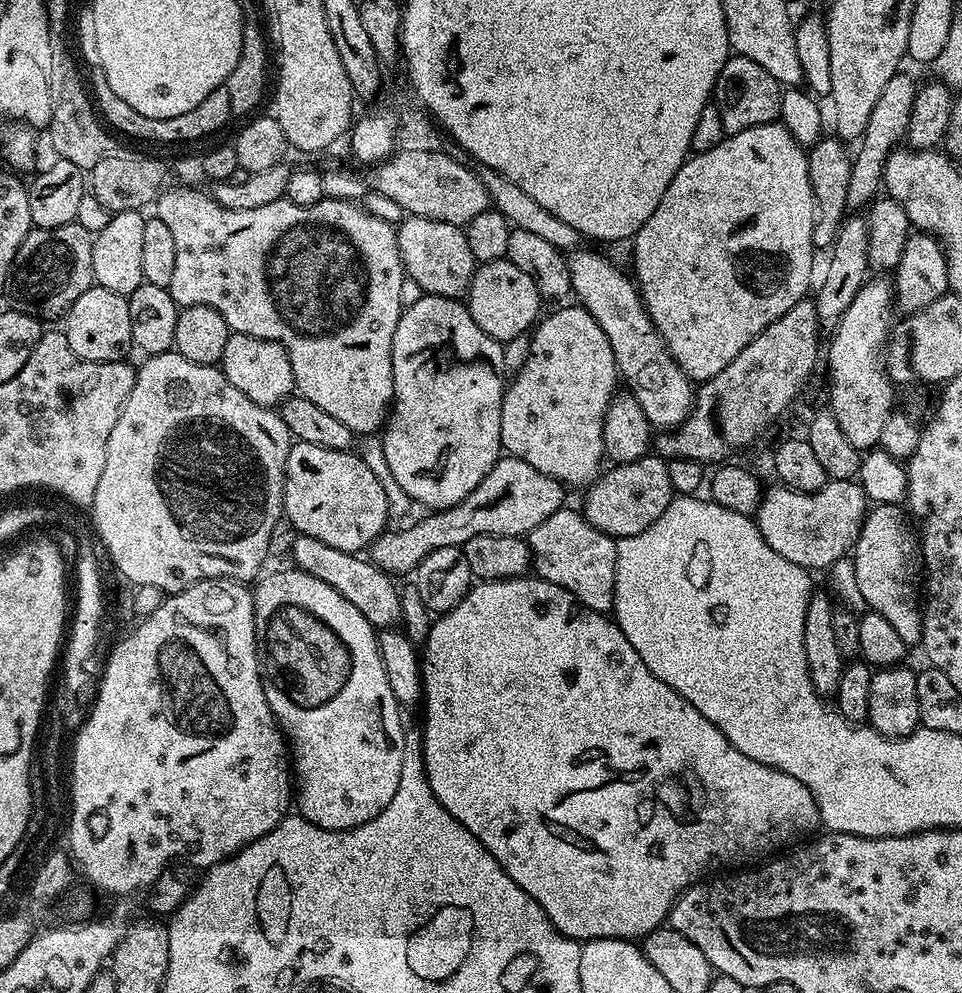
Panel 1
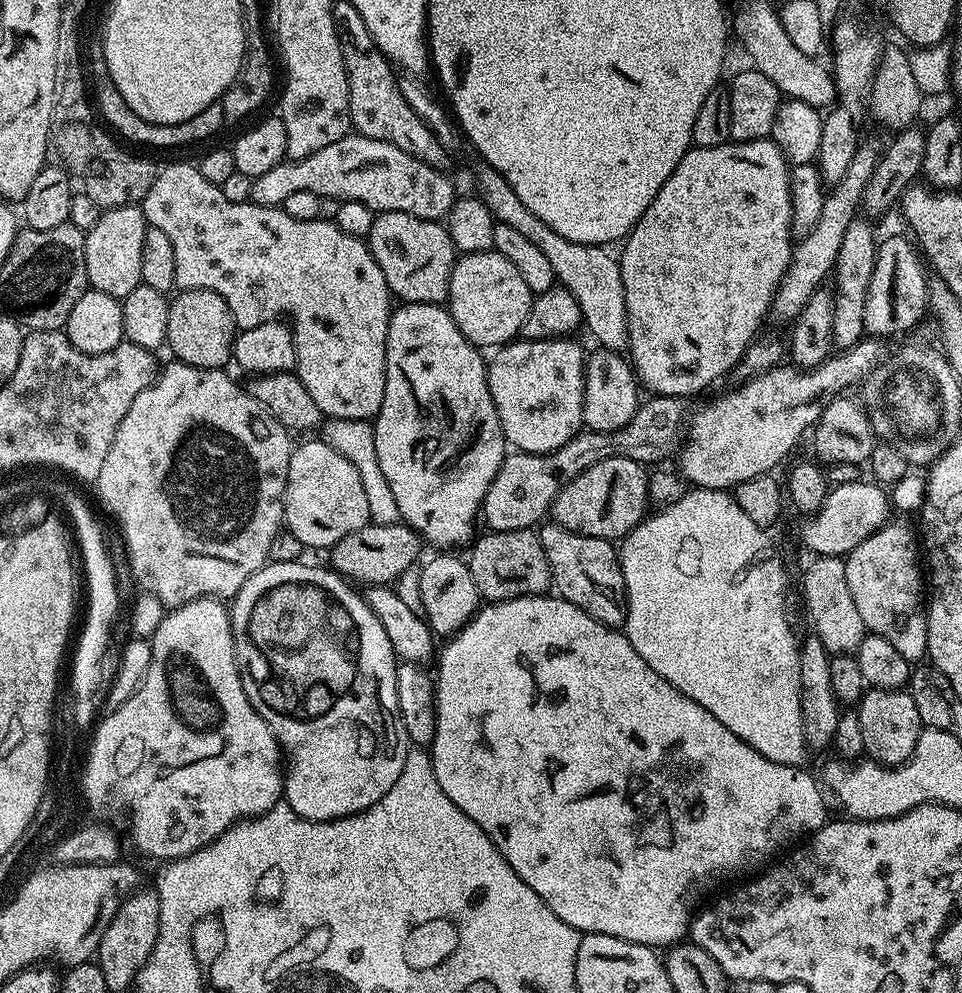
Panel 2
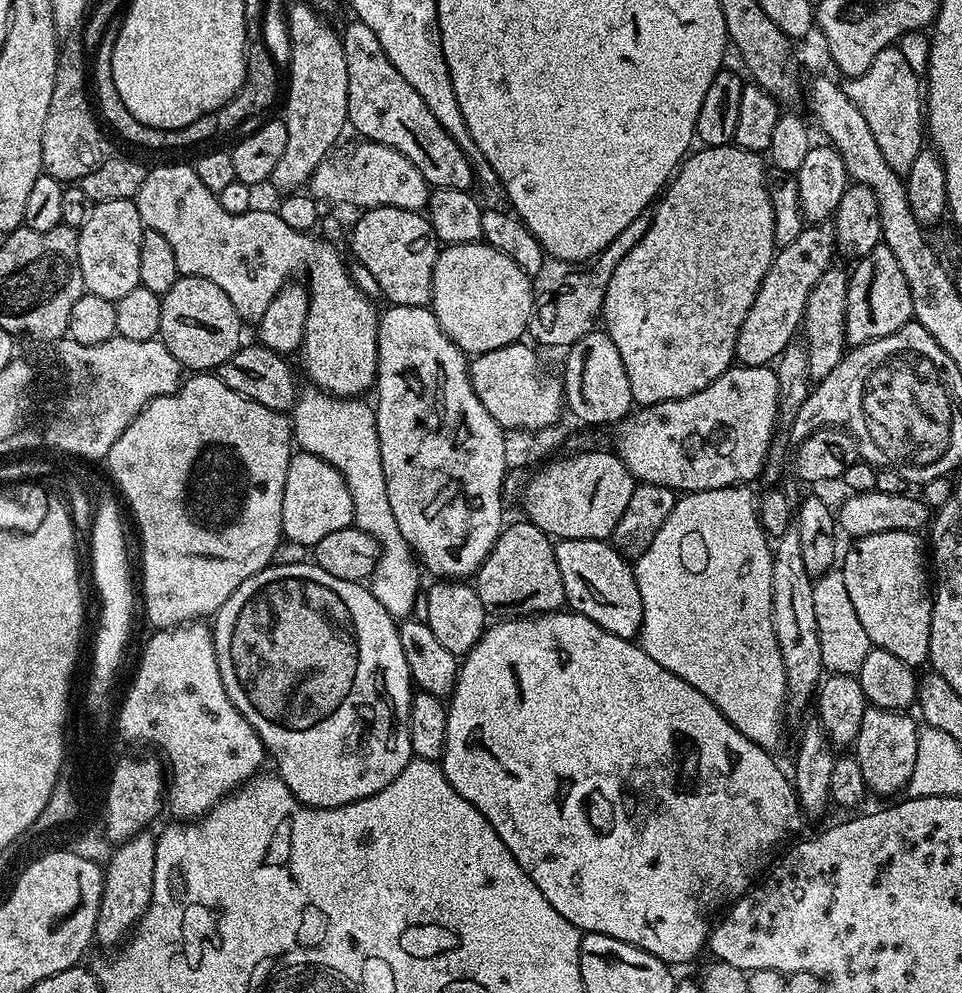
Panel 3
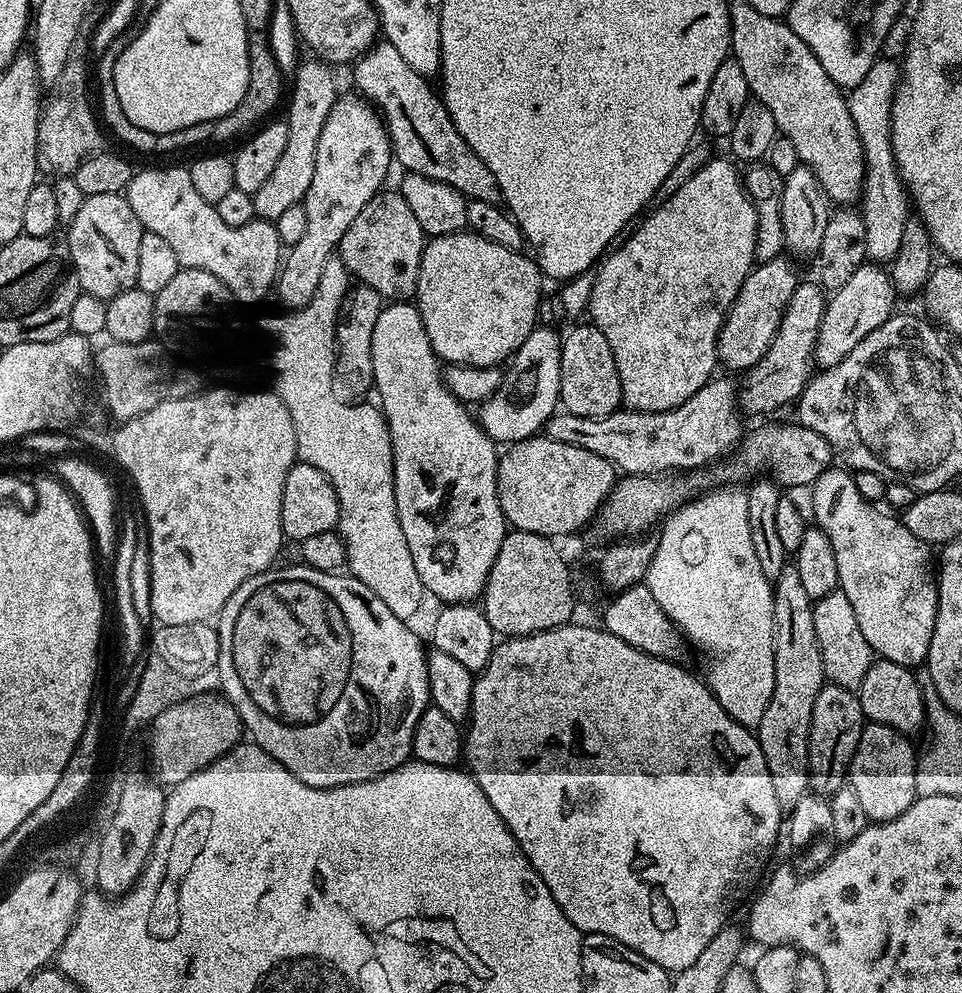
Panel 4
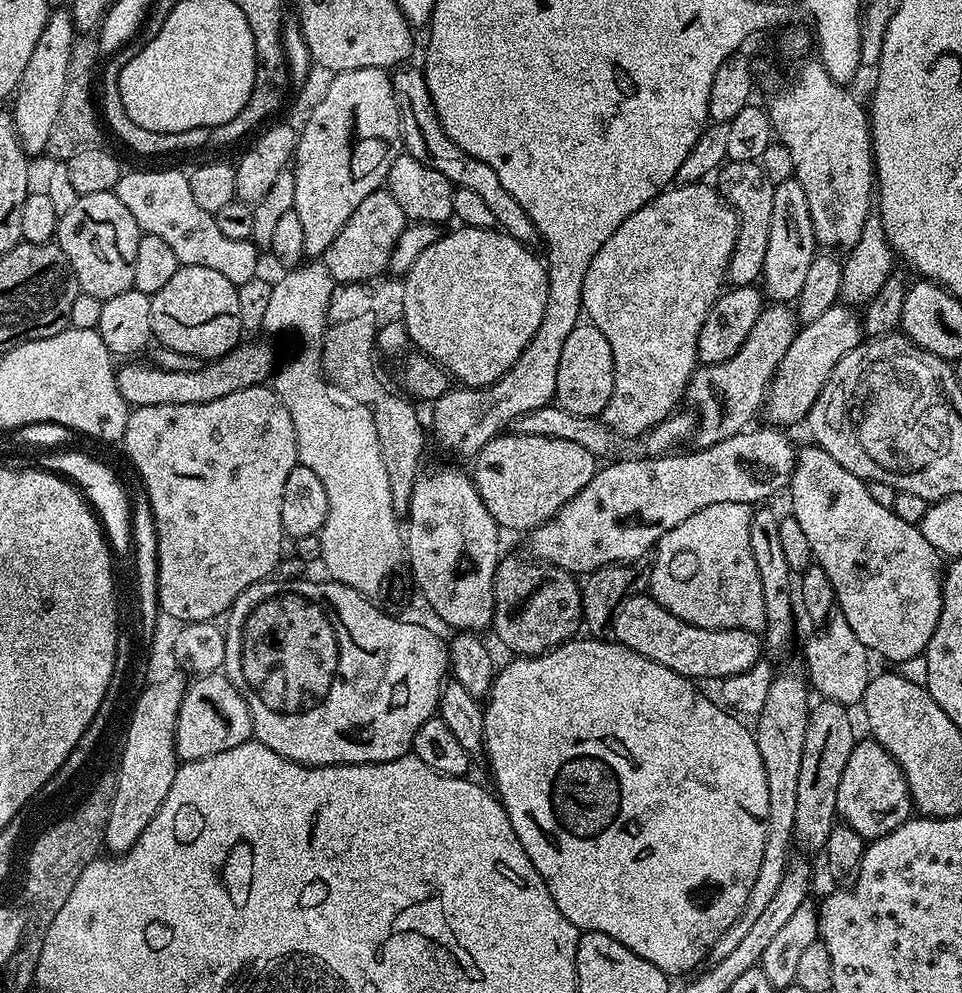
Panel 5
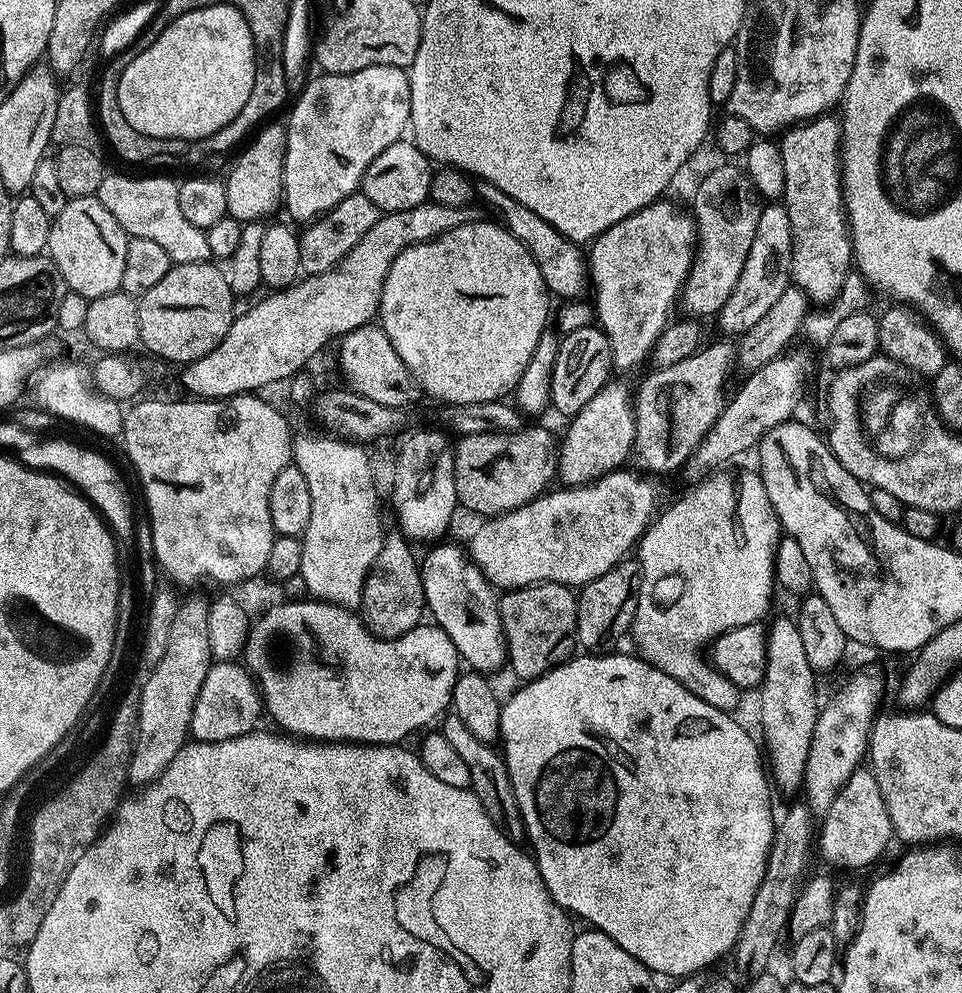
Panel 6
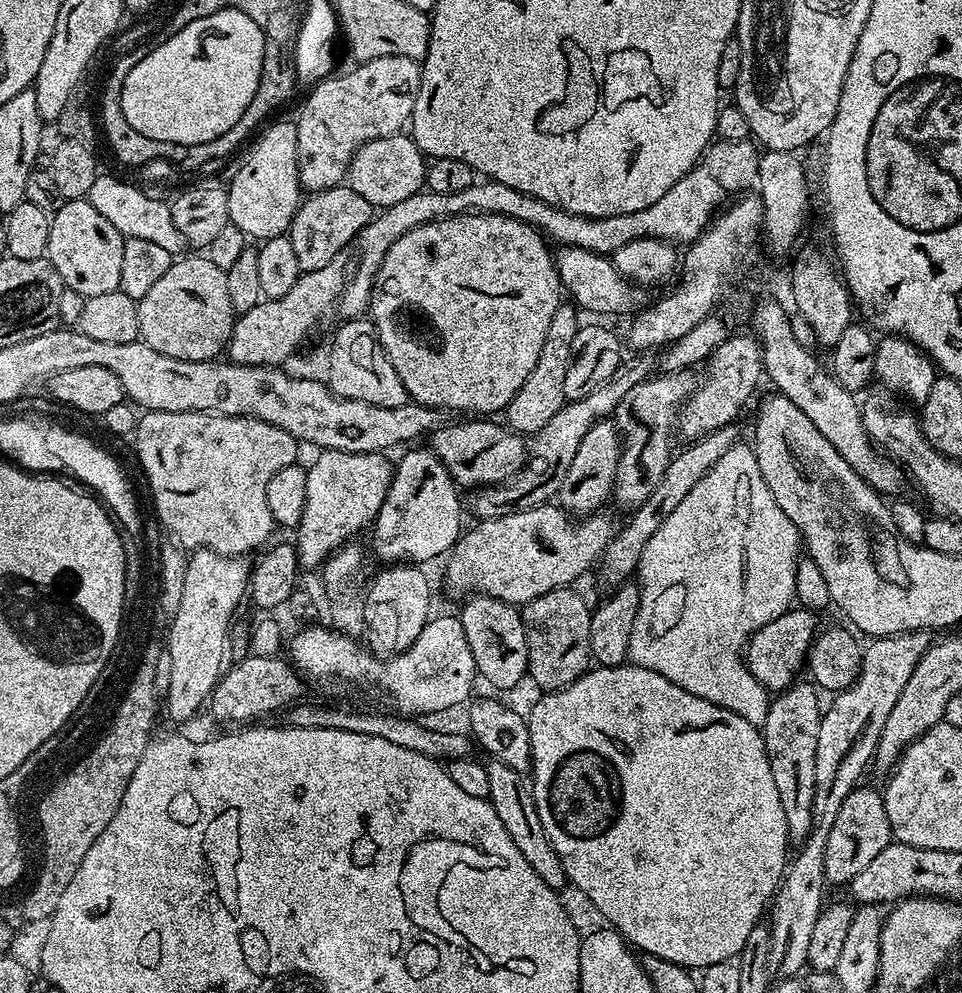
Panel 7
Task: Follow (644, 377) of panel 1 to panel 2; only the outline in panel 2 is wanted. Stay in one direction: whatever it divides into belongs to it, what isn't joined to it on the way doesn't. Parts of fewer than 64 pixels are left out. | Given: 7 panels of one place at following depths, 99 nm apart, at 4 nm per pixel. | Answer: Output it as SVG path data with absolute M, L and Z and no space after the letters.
M477 159L475 163L477 188L475 191L478 193L478 199L487 206L496 221L506 226L514 226L518 234L530 238L530 242L534 242L534 246L538 246L542 254L546 254L557 281L577 300L583 327L585 329L588 327L589 334L600 343L597 345L609 352L623 353L628 346L628 311L619 259L615 255L611 256L608 253L611 251L607 247L570 242L570 238L554 234L554 230L550 230L550 226L546 226L542 218L538 218L538 214L526 210L522 198L514 194L506 178L498 170L494 170L494 166L481 159Z

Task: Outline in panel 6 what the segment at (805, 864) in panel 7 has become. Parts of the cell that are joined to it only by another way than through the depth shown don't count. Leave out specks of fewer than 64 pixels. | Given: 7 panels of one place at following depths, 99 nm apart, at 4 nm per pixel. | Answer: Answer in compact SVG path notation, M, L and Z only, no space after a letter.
M856 672L853 674L852 678L845 684L844 689L833 698L829 704L825 703L820 709L820 717L816 720L816 725L814 726L814 738L810 742L810 754L806 758L806 774L804 775L804 786L803 791L806 796L807 805L816 814L823 814L830 810L830 806L834 802L834 798L842 790L842 786L846 786L846 782L850 778L850 774L854 774L856 769L861 767L865 763L866 757L868 755L868 739L872 736L872 722L876 719L878 713L881 711L880 699L884 696L884 676L880 672Z

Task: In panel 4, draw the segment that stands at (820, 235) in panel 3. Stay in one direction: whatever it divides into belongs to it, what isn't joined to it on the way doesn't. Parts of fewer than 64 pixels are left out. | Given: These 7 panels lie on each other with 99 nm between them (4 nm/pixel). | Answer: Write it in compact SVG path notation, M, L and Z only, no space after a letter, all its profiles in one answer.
M783 255L775 256L765 264L757 263L752 273L742 282L738 298L730 306L724 319L722 330L718 334L716 359L721 365L733 368L737 374L743 374L752 368L770 350L782 322L782 314L790 302L798 283L796 268L791 259L784 260Z

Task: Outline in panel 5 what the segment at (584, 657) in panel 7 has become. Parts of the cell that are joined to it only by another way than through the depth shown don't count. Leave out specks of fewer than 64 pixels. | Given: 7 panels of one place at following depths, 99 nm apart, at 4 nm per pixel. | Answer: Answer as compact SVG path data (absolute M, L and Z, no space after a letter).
M505 555L496 567L496 577L492 591L492 622L491 631L496 631L496 636L516 656L541 656L542 653L565 644L567 640L581 631L584 607L582 606L581 585L577 577L571 572L555 568L552 564L545 564L535 558L523 560L520 556Z

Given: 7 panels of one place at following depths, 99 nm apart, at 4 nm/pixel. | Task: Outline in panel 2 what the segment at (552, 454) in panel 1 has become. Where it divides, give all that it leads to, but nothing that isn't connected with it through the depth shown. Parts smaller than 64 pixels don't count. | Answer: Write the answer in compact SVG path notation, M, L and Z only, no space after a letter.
M517 338L496 354L488 364L488 385L505 441L513 449L539 456L566 446L584 423L586 351L583 346L576 338Z

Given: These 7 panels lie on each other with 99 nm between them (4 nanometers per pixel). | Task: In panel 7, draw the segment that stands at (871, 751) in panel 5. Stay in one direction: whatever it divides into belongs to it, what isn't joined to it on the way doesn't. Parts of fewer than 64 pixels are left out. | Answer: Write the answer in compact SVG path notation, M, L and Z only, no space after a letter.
M857 786L842 802L842 810L838 810L838 819L830 826L830 836L826 838L824 850L824 879L829 885L851 885L862 866L867 866L886 846L893 843L892 827L886 818L886 806L883 795L872 788Z

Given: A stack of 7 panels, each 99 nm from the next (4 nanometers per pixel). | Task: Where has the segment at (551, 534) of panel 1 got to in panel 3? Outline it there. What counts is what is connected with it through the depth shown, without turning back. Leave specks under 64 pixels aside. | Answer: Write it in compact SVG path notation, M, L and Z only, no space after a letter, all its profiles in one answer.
M556 540L554 547L567 607L590 618L595 624L602 626L602 630L623 640L635 641L644 607L638 594L633 565L608 540Z

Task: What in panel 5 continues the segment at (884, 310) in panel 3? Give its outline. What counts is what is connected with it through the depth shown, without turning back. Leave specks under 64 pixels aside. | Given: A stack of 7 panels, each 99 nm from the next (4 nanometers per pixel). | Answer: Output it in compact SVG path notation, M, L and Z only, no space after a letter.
M837 302L833 304L822 318L814 318L814 322L803 325L797 331L790 350L782 358L772 379L772 387L764 401L762 416L769 425L788 426L807 421L808 411L814 406L818 394L826 386L830 374L842 362L850 350L854 350L862 343L862 320L857 309Z

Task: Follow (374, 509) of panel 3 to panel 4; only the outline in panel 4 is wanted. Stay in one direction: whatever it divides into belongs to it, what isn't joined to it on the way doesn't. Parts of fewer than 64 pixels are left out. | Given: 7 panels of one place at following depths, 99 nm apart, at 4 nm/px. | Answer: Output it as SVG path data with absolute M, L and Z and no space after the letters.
M333 254L330 258L326 258L326 267L322 269L322 278L318 278L318 288L314 290L314 296L310 298L310 302L306 302L306 306L301 308L293 308L291 310L280 310L277 316L264 316L260 320L260 328L264 331L264 340L268 343L268 356L272 359L272 384L276 397L280 399L286 406L286 410L290 410L290 422L294 422L294 438L296 439L296 458L299 463L309 464L318 470L322 470L322 474L326 474L326 478L334 486L336 497L338 498L338 506L340 507L340 523L338 525L338 533L344 542L344 550L347 556L346 568L351 575L355 576L358 582L362 582L366 586L370 586L370 590L374 590L374 594L378 594L378 598L382 598L382 602L386 602L386 606L390 606L390 614L394 614L394 618L405 622L412 622L412 619L420 612L420 607L426 601L426 593L422 586L422 578L418 578L418 569L414 566L414 558L410 555L410 546L406 542L406 534L402 534L402 526L398 522L398 506L394 502L394 470L392 469L392 439L390 438L390 430L388 424L384 421L384 414L380 411L375 403L359 402L355 404L347 404L338 401L333 393L331 385L333 361L336 359L336 327L341 318L341 308L350 293L350 273L348 267L342 262L339 254Z

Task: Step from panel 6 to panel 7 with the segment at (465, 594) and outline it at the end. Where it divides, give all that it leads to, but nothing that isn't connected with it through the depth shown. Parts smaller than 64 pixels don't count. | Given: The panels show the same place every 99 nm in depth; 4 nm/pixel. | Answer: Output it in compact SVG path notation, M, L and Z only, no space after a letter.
M473 595L464 604L464 609L458 612L462 622L462 630L466 632L466 642L470 642L470 654L474 654L476 671L484 676L496 688L512 688L521 679L525 679L528 670L528 651L526 650L526 634L524 633L523 615L513 605L495 600L492 596Z

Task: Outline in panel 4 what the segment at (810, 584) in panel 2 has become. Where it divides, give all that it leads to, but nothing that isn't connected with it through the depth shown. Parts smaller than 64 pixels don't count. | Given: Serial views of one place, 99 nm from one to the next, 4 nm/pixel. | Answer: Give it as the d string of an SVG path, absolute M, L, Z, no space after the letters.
M836 589L822 599L813 603L815 633L818 634L819 649L825 679L831 683L848 689L859 689L866 671L874 663L874 653L866 638L859 629L858 618L846 594Z

